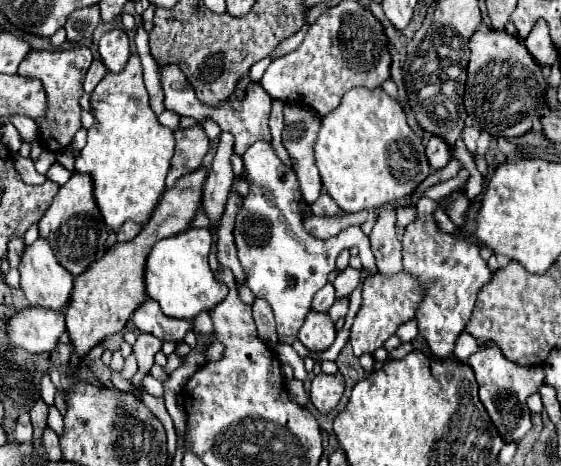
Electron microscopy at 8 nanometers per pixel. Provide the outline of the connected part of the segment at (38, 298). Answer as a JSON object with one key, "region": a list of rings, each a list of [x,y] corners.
{"region":[[[38,237],[32,245],[24,247],[18,271],[20,271],[20,289],[24,291],[30,305],[64,309],[66,303],[70,301],[74,277],[68,275],[68,271],[64,271],[64,267],[60,267],[60,263],[56,263],[56,257],[52,255],[52,247],[48,247],[48,243],[44,243],[44,239]]]}

